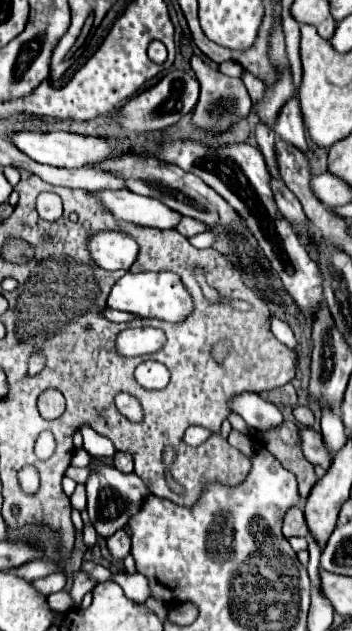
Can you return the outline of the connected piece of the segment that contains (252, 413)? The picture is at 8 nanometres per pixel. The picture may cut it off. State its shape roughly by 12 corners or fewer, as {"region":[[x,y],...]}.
{"region":[[240,394],[232,410],[258,432],[282,424],[258,394]]}

